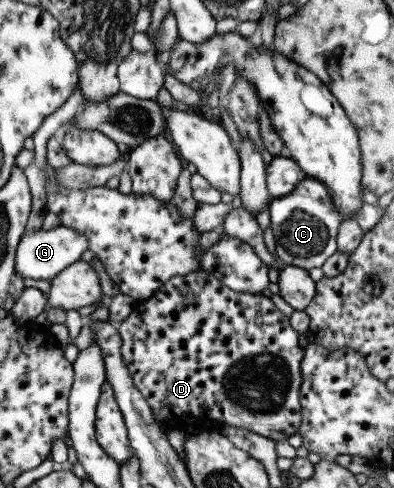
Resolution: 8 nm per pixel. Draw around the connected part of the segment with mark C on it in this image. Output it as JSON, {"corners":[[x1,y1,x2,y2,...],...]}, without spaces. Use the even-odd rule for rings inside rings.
{"corners":[[304,177,290,194,270,200,267,209,275,256,284,266,297,266,306,271,319,268,336,251,334,237,343,216,322,182]]}

